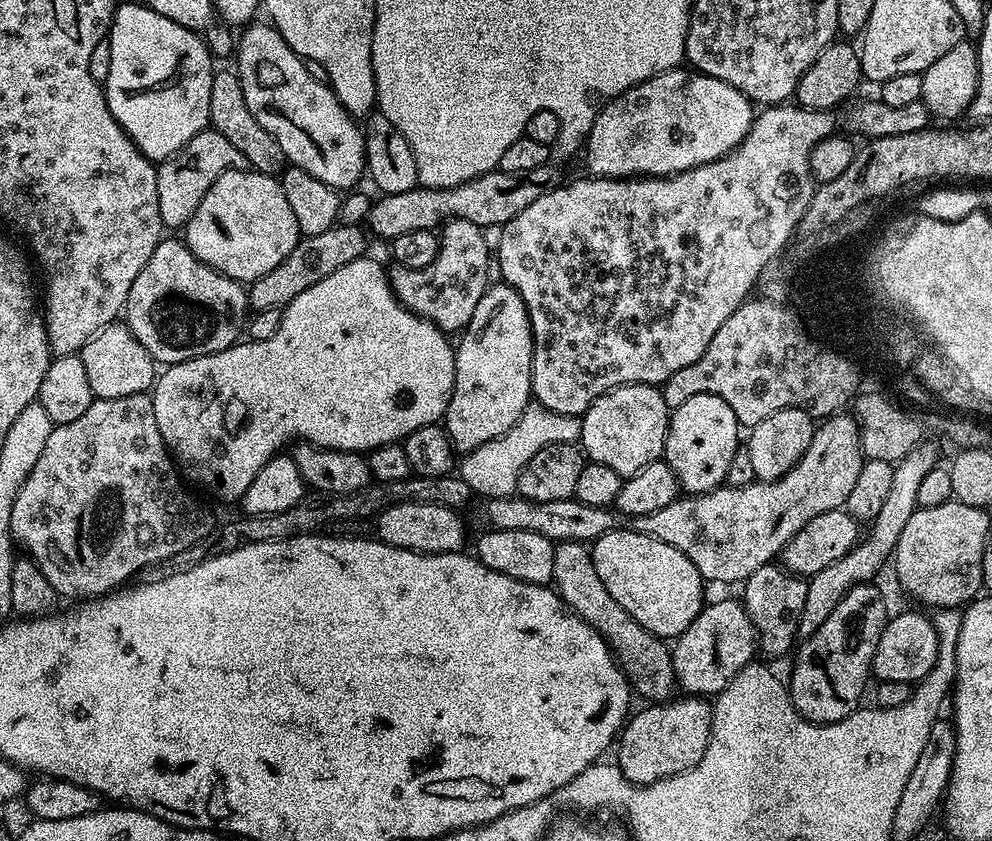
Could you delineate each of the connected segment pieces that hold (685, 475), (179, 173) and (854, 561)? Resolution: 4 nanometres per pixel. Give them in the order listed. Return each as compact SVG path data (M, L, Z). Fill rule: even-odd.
M694 394L671 413L662 459L674 470L685 493L710 492L725 483L726 470L730 470L730 462L741 444L742 426L734 410L714 394Z
M209 126L203 132L194 134L182 150L178 150L170 158L159 161L156 169L158 178L158 210L162 214L162 222L165 229L183 229L188 219L198 208L198 202L206 198L206 190L214 186L214 182L222 174L226 174L231 168L234 170L245 170L249 162L242 151L236 150L229 139L216 132L216 129Z
M915 448L909 451L903 459L897 461L894 466L894 479L890 485L890 491L886 493L886 502L882 502L882 510L878 510L876 517L867 525L862 539L852 547L838 562L830 562L826 570L818 570L808 580L806 590L806 603L802 605L802 618L800 619L799 635L807 638L830 618L834 606L842 602L842 598L850 589L859 584L866 584L875 581L876 575L880 572L880 567L884 563L889 563L890 557L895 553L896 543L901 537L903 527L909 522L910 518L917 510L917 494L919 483L925 478L926 474L936 466L936 454L930 448Z

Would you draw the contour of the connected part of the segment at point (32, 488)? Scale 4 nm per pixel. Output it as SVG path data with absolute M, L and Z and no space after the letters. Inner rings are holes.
M147 393L128 395L126 398L95 399L90 409L86 410L81 417L53 427L34 470L30 470L26 482L22 482L22 486L14 498L14 506L10 510L12 538L19 547L21 544L25 548L23 551L31 557L38 570L45 575L47 582L50 582L50 586L56 591L57 597L95 598L102 596L127 585L133 579L131 576L139 568L141 571L147 569L149 564L163 564L166 558L194 546L194 542L206 538L208 531L214 527L214 520L208 517L207 510L184 489L183 483L185 484L185 481L172 459L171 452L164 445L162 434L158 434L158 422L155 421L153 402Z

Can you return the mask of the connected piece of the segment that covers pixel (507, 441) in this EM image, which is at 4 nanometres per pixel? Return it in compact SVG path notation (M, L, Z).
M530 406L522 414L522 418L518 418L518 422L514 422L514 426L506 430L506 434L467 453L459 461L458 475L466 482L466 486L470 486L470 490L477 497L493 500L503 496L515 496L518 474L522 466L526 466L526 462L530 462L530 458L534 458L534 454L538 454L538 450L546 446L579 441L580 422L579 416L556 414L554 410Z

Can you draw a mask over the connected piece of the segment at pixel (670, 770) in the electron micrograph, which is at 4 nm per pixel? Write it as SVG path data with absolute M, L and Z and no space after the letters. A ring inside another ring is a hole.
M685 695L684 700L673 698L663 704L649 703L640 713L625 723L615 749L620 773L632 784L653 784L662 778L682 774L706 754L712 729L712 704L707 699Z

